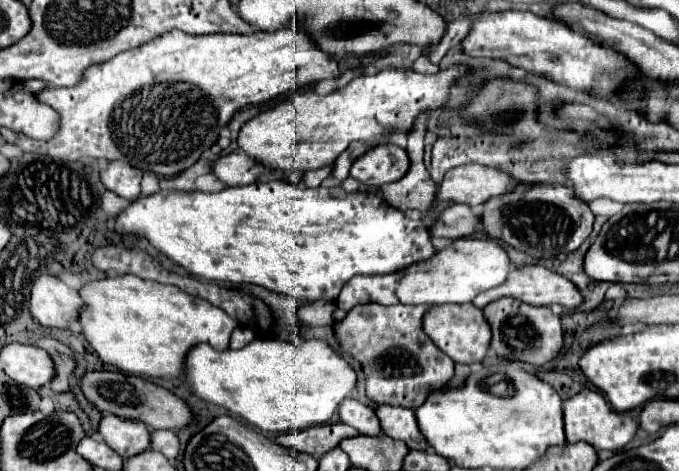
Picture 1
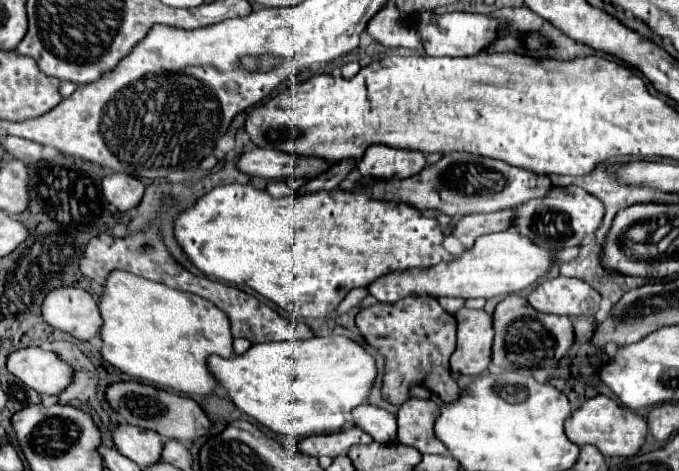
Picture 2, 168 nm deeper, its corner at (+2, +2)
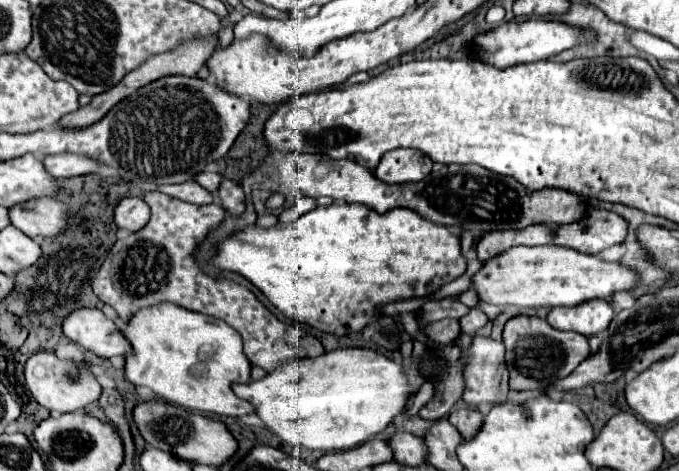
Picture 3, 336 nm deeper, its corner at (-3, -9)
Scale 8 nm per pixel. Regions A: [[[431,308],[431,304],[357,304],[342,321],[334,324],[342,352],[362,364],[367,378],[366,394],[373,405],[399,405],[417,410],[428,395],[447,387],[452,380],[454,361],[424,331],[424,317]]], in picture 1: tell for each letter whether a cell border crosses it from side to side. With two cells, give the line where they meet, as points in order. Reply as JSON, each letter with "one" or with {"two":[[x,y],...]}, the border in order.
{"A":"one"}

